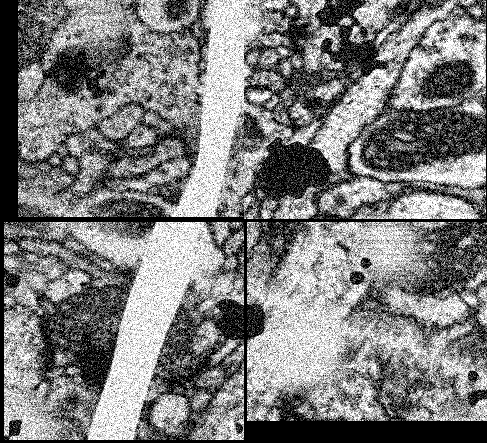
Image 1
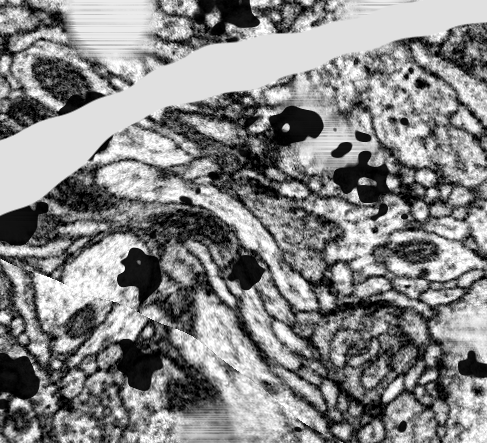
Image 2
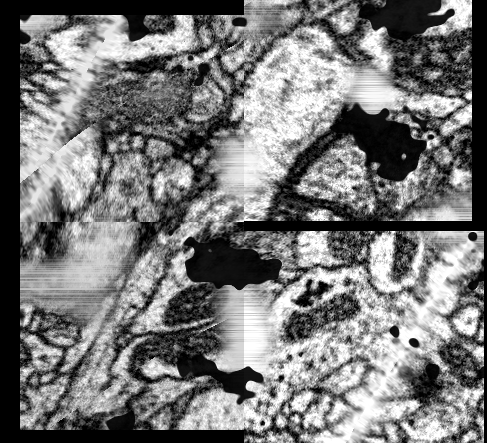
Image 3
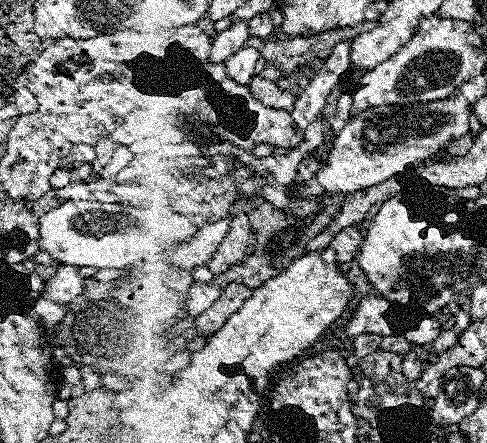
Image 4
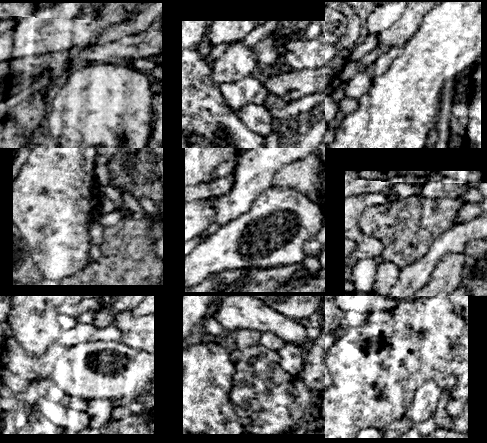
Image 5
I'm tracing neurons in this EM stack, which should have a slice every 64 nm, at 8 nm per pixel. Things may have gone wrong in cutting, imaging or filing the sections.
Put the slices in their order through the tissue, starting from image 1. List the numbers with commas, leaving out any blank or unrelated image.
1, 3, 4, 5, 2

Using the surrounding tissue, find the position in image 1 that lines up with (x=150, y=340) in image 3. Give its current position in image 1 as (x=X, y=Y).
(x=395, y=120)

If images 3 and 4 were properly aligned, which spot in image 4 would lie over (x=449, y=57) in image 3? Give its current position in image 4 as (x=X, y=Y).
(x=437, y=269)

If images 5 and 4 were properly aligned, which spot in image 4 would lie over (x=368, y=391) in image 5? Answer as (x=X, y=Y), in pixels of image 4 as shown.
(x=77, y=109)

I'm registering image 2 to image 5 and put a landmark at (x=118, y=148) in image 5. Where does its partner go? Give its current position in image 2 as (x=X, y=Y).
(x=420, y=325)

